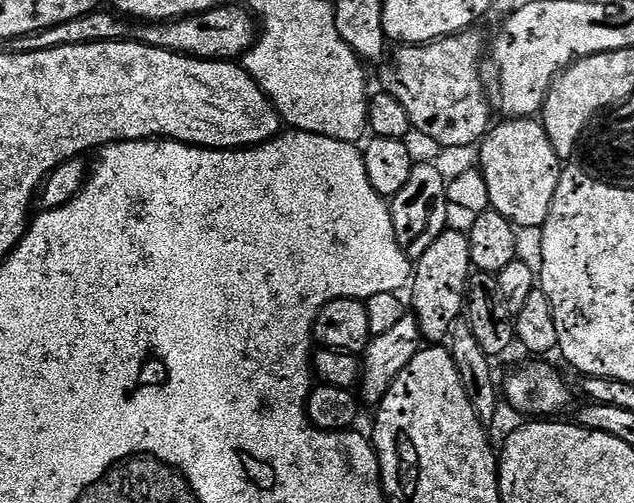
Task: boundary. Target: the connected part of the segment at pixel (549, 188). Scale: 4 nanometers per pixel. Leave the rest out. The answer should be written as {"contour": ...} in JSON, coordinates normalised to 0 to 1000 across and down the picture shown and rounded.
{"contour":[[[812,233],[787,243],[757,282],[757,334],[770,364],[773,416],[795,427],[795,435],[806,439],[819,457],[853,457],[871,412],[871,388],[877,388],[877,364],[883,364],[888,314],[877,308],[853,239]]]}

